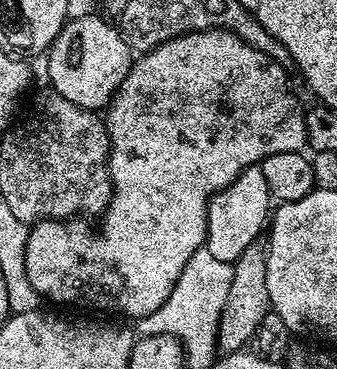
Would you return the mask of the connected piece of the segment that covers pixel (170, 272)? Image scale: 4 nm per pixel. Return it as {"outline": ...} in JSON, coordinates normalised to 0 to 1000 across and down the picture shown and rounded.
{"outline":[[[632,70],[611,76],[599,87],[555,87],[549,98],[531,98],[513,108],[472,119],[466,130],[451,133],[448,141],[424,144],[395,171],[392,184],[380,195],[380,206],[362,222],[356,241],[344,247],[344,257],[332,266],[332,279],[315,295],[315,333],[320,339],[320,371],[332,388],[332,401],[320,409],[320,458],[326,461],[326,482],[332,485],[332,545],[320,550],[320,572],[306,577],[303,599],[309,596],[309,640],[297,629],[282,629],[270,618],[264,599],[249,591],[214,591],[205,596],[119,596],[110,607],[92,610],[83,631],[83,653],[77,656],[77,743],[89,753],[89,775],[101,775],[110,805],[142,813],[157,813],[166,824],[228,824],[237,835],[300,835],[309,846],[347,846],[356,856],[398,856],[398,862],[418,862],[469,840],[484,829],[484,821],[504,808],[507,789],[516,786],[519,770],[528,764],[531,745],[540,743],[543,726],[552,721],[567,694],[582,680],[608,669],[617,648],[617,553],[629,534],[641,531],[665,509],[677,509],[691,493],[712,480],[712,469],[724,466],[742,453],[769,447],[774,439],[792,439],[813,423],[840,423],[846,417],[890,417],[905,409],[914,388],[914,317],[905,295],[890,295],[890,271],[872,252],[855,241],[855,217],[843,209],[843,195],[831,184],[783,184],[783,152],[748,119],[733,119],[712,98],[697,98],[688,87],[674,87],[674,73]]]}

